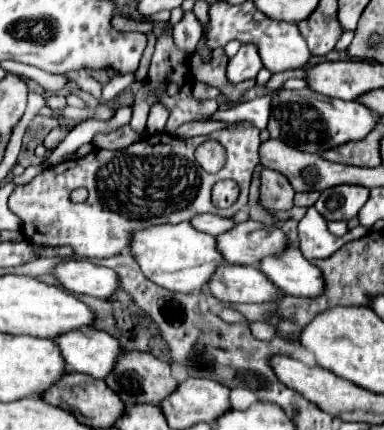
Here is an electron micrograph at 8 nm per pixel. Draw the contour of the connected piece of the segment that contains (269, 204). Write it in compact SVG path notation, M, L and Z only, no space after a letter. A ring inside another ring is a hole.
M264 169L260 199L268 211L290 209L292 199L294 199L294 189L292 189L292 185L288 185L288 179L282 173L276 173L272 169Z

